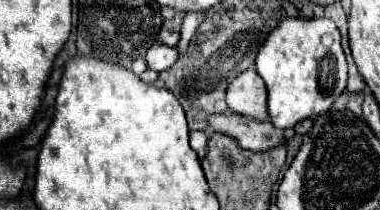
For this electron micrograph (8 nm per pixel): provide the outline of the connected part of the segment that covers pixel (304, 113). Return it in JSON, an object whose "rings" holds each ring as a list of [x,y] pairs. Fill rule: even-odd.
{"rings":[[[291,18],[283,20],[271,36],[263,42],[263,48],[257,52],[257,74],[265,80],[269,92],[269,120],[277,128],[293,128],[297,122],[305,118],[313,118],[315,114],[323,114],[331,108],[333,100],[347,88],[347,60],[341,48],[341,34],[329,18]]]}

